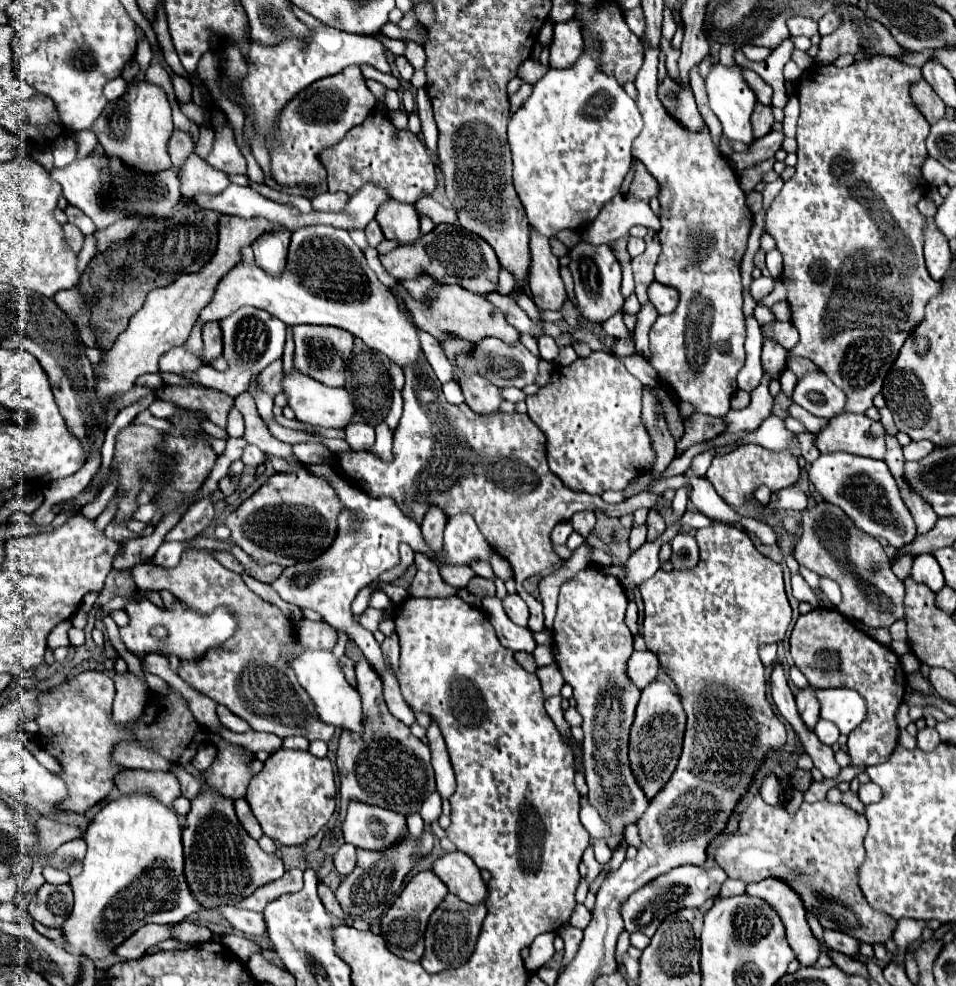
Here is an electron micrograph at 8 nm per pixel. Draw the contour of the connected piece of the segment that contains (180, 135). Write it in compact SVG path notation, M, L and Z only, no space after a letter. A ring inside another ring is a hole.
M175 129L171 139L169 139L167 151L169 151L173 165L179 169L183 165L183 161L187 159L187 155L193 153L193 137L181 129Z

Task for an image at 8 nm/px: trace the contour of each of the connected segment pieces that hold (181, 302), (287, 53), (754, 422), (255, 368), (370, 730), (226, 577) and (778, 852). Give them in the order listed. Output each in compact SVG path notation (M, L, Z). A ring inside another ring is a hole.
M221 215L219 219L219 245L211 257L211 261L199 269L199 273L191 275L179 275L171 285L153 289L143 307L131 317L129 327L119 335L115 345L103 355L101 363L95 367L95 389L99 395L99 401L111 399L115 393L131 389L135 385L135 379L145 373L157 373L159 371L159 357L167 353L173 347L179 347L187 341L193 323L197 321L201 309L211 301L215 285L221 281L221 277L233 269L241 259L241 249L251 245L261 233L271 233L275 229L281 229L279 225L271 225L271 221L263 221L263 217L253 217L251 221L241 217L227 217Z
M319 27L311 31L311 35L303 41L287 39L273 47L263 47L259 43L251 45L249 51L249 75L243 79L241 95L255 109L257 115L257 131L267 137L271 125L277 121L281 109L305 87L321 77L329 77L339 73L349 65L373 65L381 73L389 73L389 63L385 57L385 47L373 37L367 35L351 35L333 27Z
M763 373L759 387L751 393L751 403L741 410L730 409L723 417L727 431L757 431L759 425L771 415L773 397L769 395L771 375Z
M241 307L233 315L221 321L221 329L223 329L223 355L229 361L229 369L225 373L219 373L215 369L203 369L203 377L201 377L201 369L197 369L197 373L181 373L181 377L197 385L223 391L229 397L237 397L243 391L247 391L251 375L261 373L271 361L283 355L287 325L263 309Z
M365 657L357 663L357 691L363 699L363 715L365 715L365 733L359 737L355 733L343 731L337 747L337 769L341 779L341 811L339 819L329 829L335 835L347 811L349 801L363 801L369 805L379 805L383 809L391 809L401 815L411 815L419 811L425 797L435 791L435 777L431 767L429 747L423 745L417 737L411 735L409 727L395 719L385 701L383 701L383 683L381 677L373 671L373 667L365 661Z
M189 549L173 569L161 569L151 563L135 565L131 577L139 589L167 589L175 599L199 613L211 613L223 605L231 609L235 619L239 619L235 635L219 645L219 649L211 649L211 653L205 653L199 661L179 661L179 677L183 681L213 701L229 707L235 715L245 719L253 731L273 733L281 739L299 735L307 741L321 739L325 743L333 737L333 727L319 721L311 697L289 669L287 657L283 657L283 647L291 645L289 617L277 605L255 595L237 573L219 565L211 551Z
M755 797L749 809L743 813L737 833L733 833L717 849L715 861L719 863L721 869L725 869L729 877L741 879L745 883L757 883L767 877L777 877L785 881L791 889L799 893L799 897L805 903L805 909L817 915L823 929L843 931L861 943L875 945L875 943L885 943L893 937L897 921L887 917L885 913L871 909L871 905L867 903L857 885L857 869L865 859L865 849L863 849L865 833L867 833L867 819L845 805L835 805L823 799L817 803L803 803L795 815L789 815L785 809L771 807L761 797Z

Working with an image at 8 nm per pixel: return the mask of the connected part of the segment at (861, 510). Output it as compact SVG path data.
M827 453L821 455L809 469L809 477L817 491L825 497L827 503L841 507L851 521L867 535L883 537L893 547L903 547L911 543L917 535L915 521L901 499L899 487L891 477L885 461L875 461L869 457L859 457L851 453Z

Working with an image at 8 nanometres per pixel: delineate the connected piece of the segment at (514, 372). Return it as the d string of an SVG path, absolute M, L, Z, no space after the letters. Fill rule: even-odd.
M485 337L485 341L477 341L471 353L459 353L457 357L457 365L463 373L467 375L479 373L481 377L487 377L497 387L517 387L517 389L523 389L525 385L535 383L537 363L539 359L531 355L531 351L523 343L507 345L495 337Z

